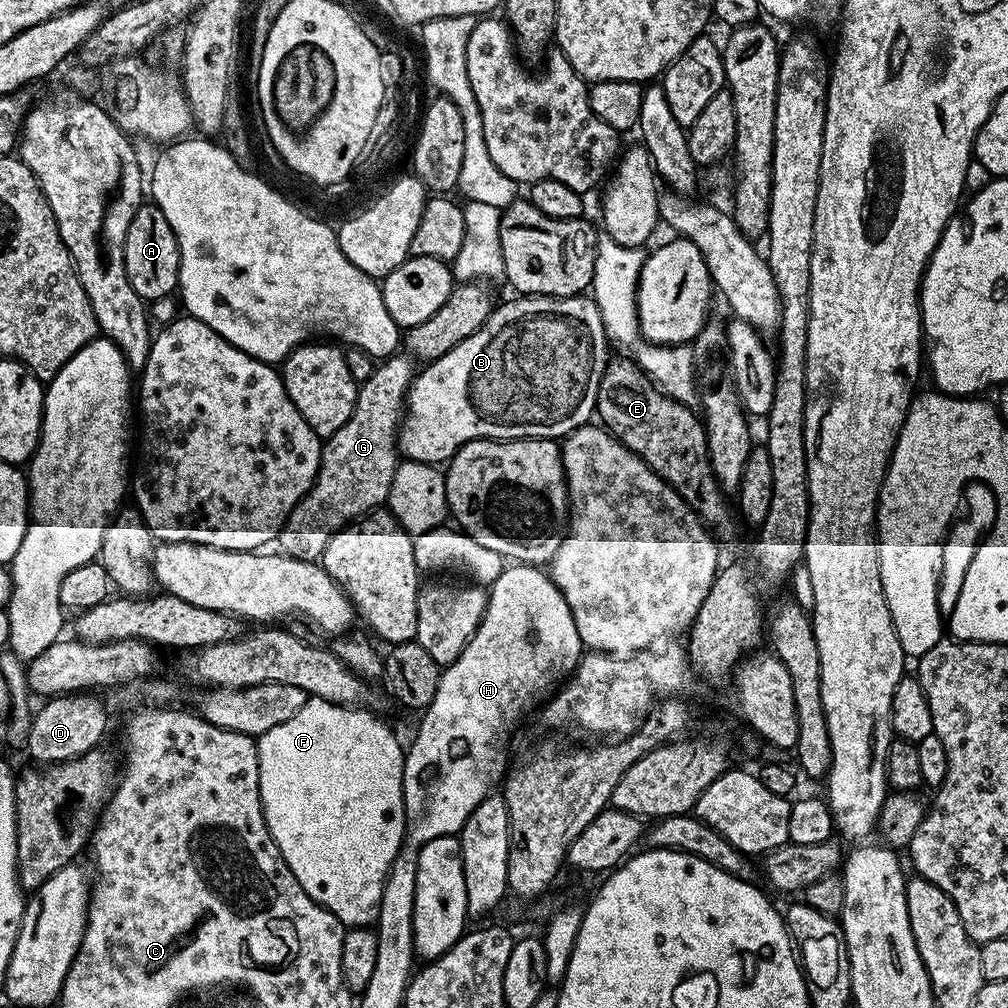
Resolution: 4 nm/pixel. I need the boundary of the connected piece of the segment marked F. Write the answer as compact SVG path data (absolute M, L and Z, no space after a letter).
M309 698L302 706L302 710L298 710L298 714L294 714L294 718L290 718L290 722L282 722L282 726L274 726L274 730L259 737L256 746L260 759L260 804L264 808L264 817L270 834L274 838L282 858L290 866L294 878L298 878L302 890L306 890L306 894L314 902L318 902L323 908L329 908L345 926L368 926L375 921L376 915L380 913L384 879L388 877L388 871L391 870L394 858L404 842L405 749L402 744L400 748L395 734L382 721L375 720L368 712L360 711L364 710L356 706L331 704L325 700Z

